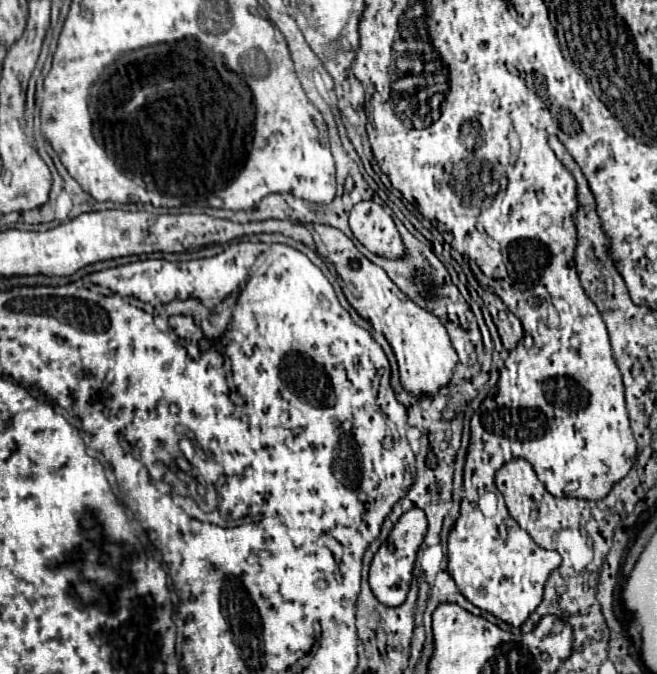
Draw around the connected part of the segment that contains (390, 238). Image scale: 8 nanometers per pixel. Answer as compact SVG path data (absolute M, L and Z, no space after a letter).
M361 201L351 209L349 225L353 235L371 253L381 257L403 257L405 247L391 215L373 201Z

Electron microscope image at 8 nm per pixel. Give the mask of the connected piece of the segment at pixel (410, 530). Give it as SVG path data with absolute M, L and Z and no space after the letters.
M409 509L395 523L395 527L389 533L385 545L379 547L379 551L377 551L377 555L373 557L373 563L371 563L369 585L371 585L373 593L375 593L375 597L383 605L395 607L395 605L401 605L405 601L405 597L409 593L411 579L413 579L415 557L417 557L417 551L419 551L425 535L427 535L427 517L425 517L423 509Z

